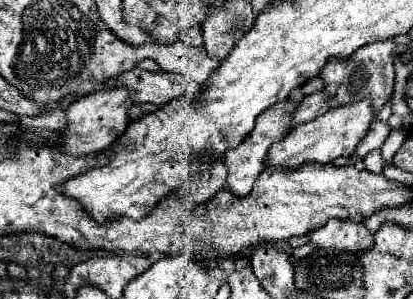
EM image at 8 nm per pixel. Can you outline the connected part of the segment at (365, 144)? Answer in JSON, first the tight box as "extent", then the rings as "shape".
{"extent":[354,119,390,157],"shape":[[[374,119],[374,125],[368,129],[366,137],[364,137],[364,139],[362,139],[362,141],[356,145],[356,149],[354,149],[354,155],[358,155],[358,157],[364,157],[366,153],[370,153],[370,151],[374,151],[374,149],[380,149],[380,147],[382,147],[382,143],[386,141],[388,133],[390,133],[390,127],[388,127],[388,123]]]}

